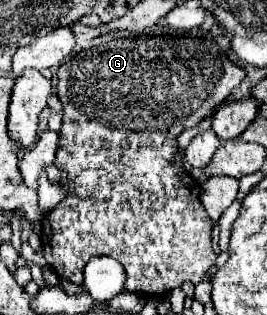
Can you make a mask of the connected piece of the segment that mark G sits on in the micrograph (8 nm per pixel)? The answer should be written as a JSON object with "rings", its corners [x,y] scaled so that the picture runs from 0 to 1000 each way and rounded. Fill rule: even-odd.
{"rings":[[[596,67],[581,79],[566,79],[566,92],[536,98],[536,105],[506,105],[506,98],[423,98],[423,105],[393,105],[378,117],[341,124],[333,149],[303,156],[296,168],[281,168],[251,200],[236,200],[213,219],[213,308],[236,333],[236,397],[221,410],[221,473],[206,486],[206,530],[228,543],[221,575],[206,575],[206,587],[228,587],[251,600],[251,625],[236,638],[221,638],[206,651],[206,663],[191,676],[176,676],[161,689],[161,740],[154,740],[154,771],[161,771],[161,816],[169,829],[199,848],[199,860],[281,905],[311,905],[311,848],[326,841],[326,829],[341,816],[371,816],[371,810],[401,810],[438,822],[461,854],[468,854],[468,924],[491,930],[521,930],[536,943],[603,943],[625,937],[640,917],[678,911],[693,892],[715,892],[723,905],[738,905],[760,879],[768,860],[783,860],[813,822],[813,810],[798,803],[790,784],[790,695],[775,683],[775,670],[753,651],[745,632],[745,581],[700,549],[685,543],[685,530],[655,524],[655,492],[670,486],[663,467],[663,429],[685,422],[693,410],[738,403],[760,378],[790,371],[790,359],[865,302],[865,289],[918,251],[925,225],[895,206],[880,206],[828,156],[820,143],[768,117],[768,111],[730,111],[730,105],[663,105],[618,86],[618,67]]]}

